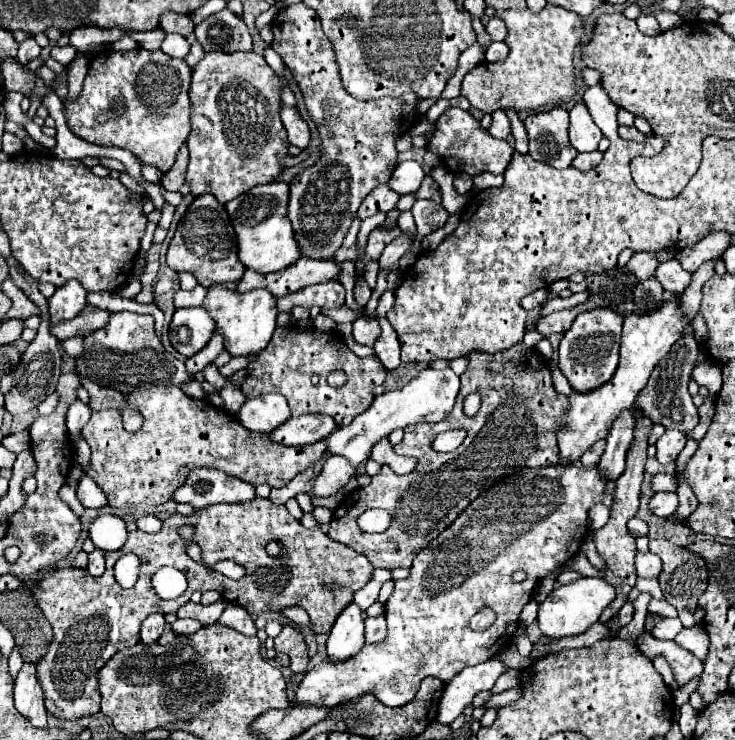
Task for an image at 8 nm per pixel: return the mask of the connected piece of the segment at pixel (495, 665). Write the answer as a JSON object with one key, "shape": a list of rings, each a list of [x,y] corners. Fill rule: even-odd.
{"shape":[[[491,657],[473,667],[465,667],[447,683],[439,703],[437,721],[451,723],[455,717],[463,713],[467,705],[472,704],[475,693],[489,691],[505,671],[505,663],[497,657]]]}

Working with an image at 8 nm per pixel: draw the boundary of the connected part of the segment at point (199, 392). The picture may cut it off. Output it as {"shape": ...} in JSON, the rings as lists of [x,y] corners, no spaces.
{"shape":[[[191,381],[191,383],[183,385],[181,389],[183,389],[189,397],[193,397],[193,399],[207,399],[207,393],[203,391],[203,387],[201,387],[199,381]]]}

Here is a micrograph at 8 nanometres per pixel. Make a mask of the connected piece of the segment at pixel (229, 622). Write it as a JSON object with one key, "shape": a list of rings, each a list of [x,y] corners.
{"shape":[[[229,603],[229,605],[225,607],[225,611],[223,611],[219,623],[237,629],[237,631],[243,633],[243,635],[257,635],[257,627],[255,627],[253,619],[251,619],[249,613],[247,613],[243,607],[239,607],[239,605],[231,605],[231,603]]]}

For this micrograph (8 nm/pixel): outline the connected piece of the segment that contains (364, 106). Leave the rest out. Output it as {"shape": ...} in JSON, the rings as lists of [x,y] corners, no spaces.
{"shape":[[[303,3],[281,9],[271,27],[275,35],[271,47],[283,57],[287,69],[297,79],[305,107],[321,139],[319,161],[291,181],[289,219],[301,253],[311,259],[327,259],[341,247],[367,193],[379,185],[381,179],[391,179],[397,167],[395,141],[417,125],[417,105],[421,99],[413,91],[377,101],[359,101],[351,97],[339,81],[335,53],[321,29],[317,13]]]}

